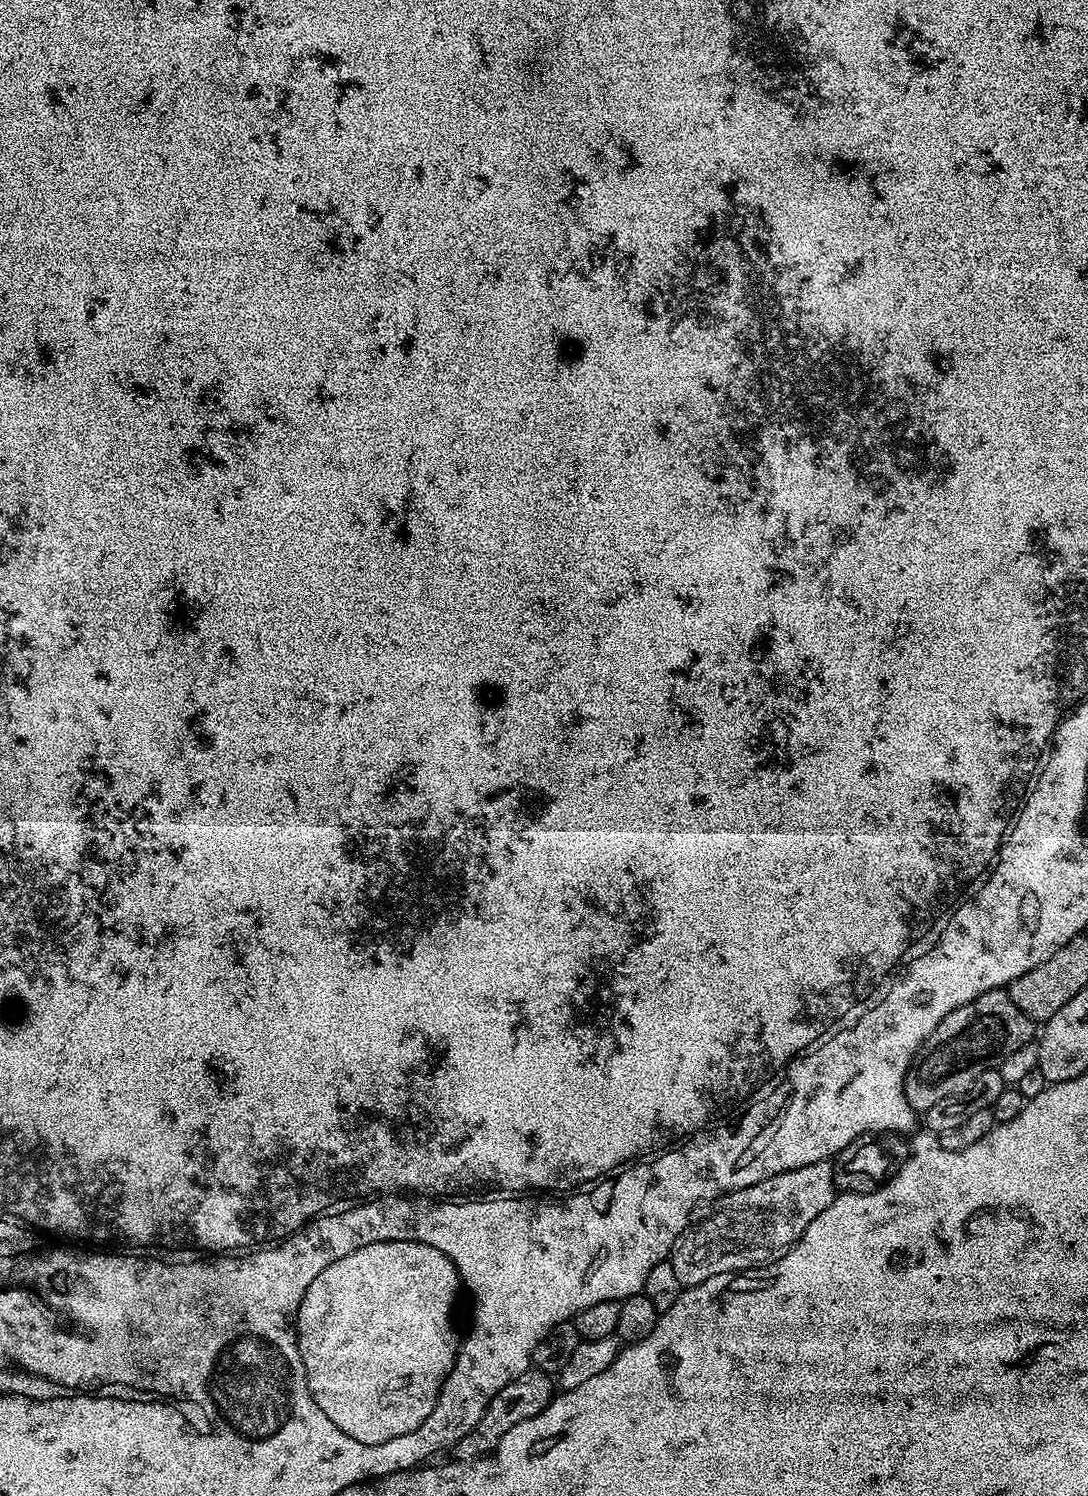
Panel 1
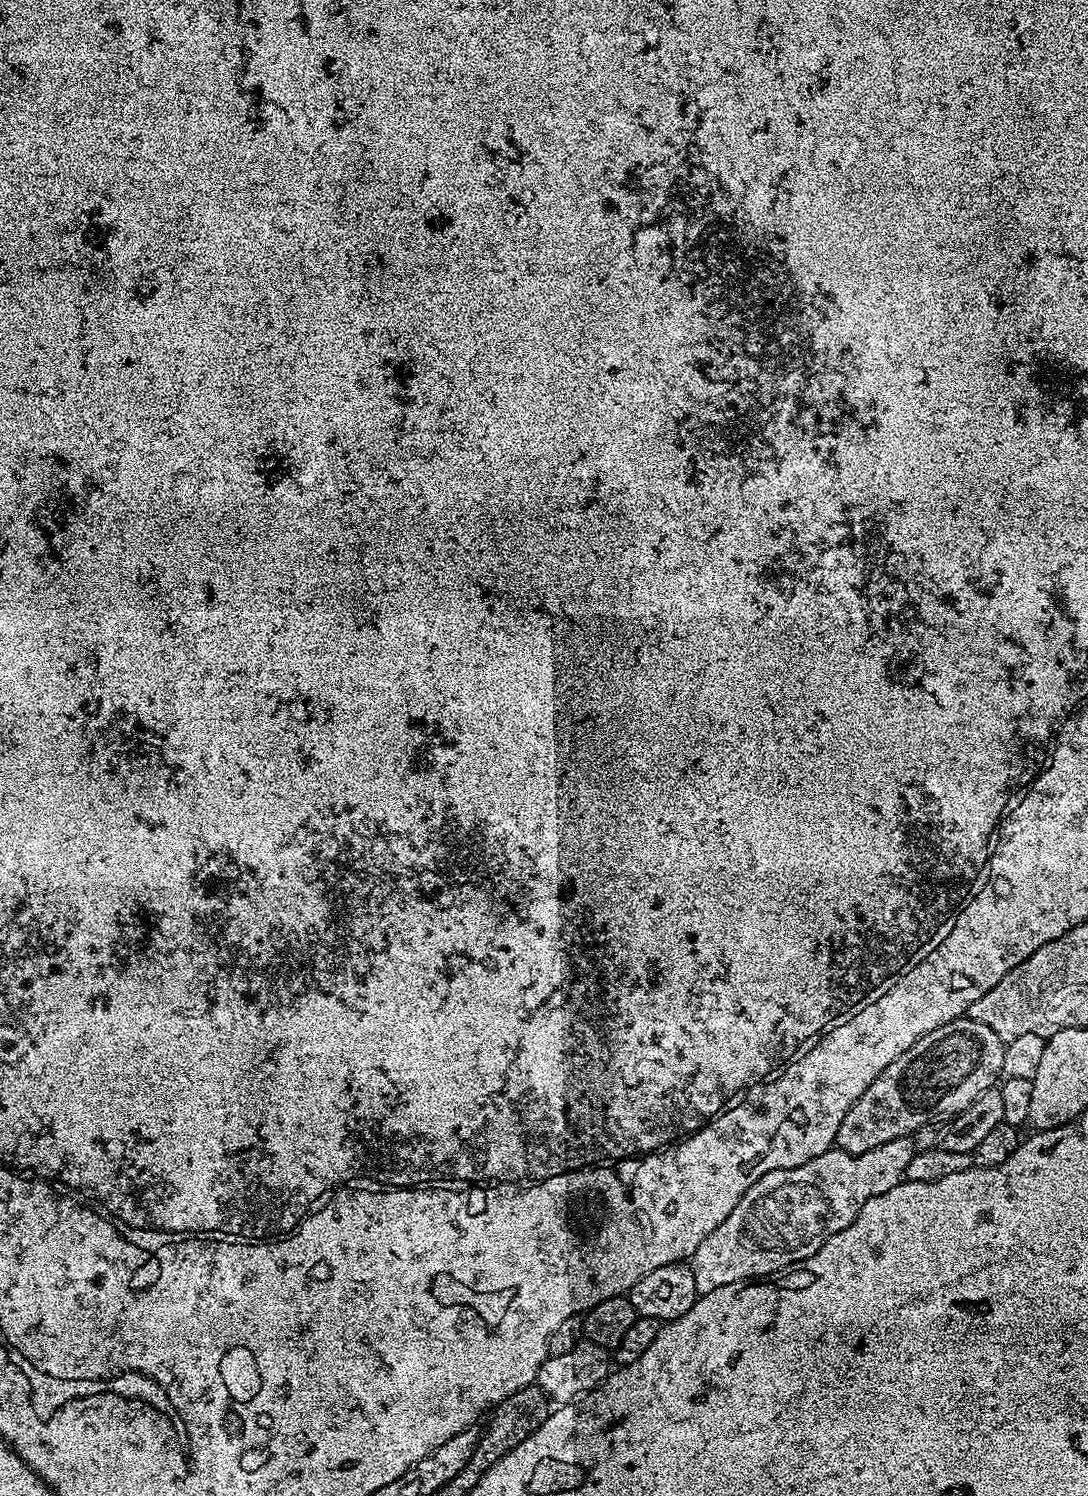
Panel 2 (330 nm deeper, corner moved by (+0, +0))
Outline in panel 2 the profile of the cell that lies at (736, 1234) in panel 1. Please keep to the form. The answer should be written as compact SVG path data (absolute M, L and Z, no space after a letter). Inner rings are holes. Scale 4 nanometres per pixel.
M907 1136L894 1138L894 1142L886 1142L886 1146L874 1146L874 1150L866 1150L866 1154L857 1156L833 1146L829 1152L810 1158L810 1162L802 1166L762 1174L762 1178L758 1178L742 1198L738 1198L738 1206L730 1210L727 1218L711 1234L706 1234L706 1238L702 1238L702 1246L694 1250L690 1267L697 1293L705 1296L710 1294L710 1290L718 1290L718 1286L769 1276L797 1264L799 1260L810 1258L810 1254L838 1234L838 1230L846 1230L870 1198L878 1198L878 1194L886 1194L886 1190L894 1190L894 1186L902 1183L906 1166L910 1166L910 1158L915 1152L916 1145Z

